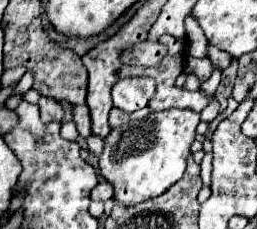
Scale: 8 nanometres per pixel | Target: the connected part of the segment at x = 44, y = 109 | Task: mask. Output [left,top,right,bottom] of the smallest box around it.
[37,97,63,123]

